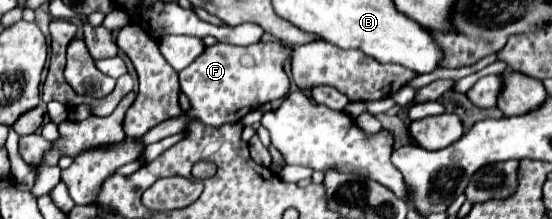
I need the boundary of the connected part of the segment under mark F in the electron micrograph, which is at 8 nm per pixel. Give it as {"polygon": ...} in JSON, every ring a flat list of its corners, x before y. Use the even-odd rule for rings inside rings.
{"polygon":[[257,42,253,46,229,46,229,44,215,44,205,48,205,52,185,70,179,72,181,90,189,98,189,110,183,116,169,118,155,128,151,128,141,140,143,144,153,144,165,136,185,132,189,122,199,120,205,126,219,128,221,124,235,124,241,122,245,114,263,104,285,98,289,92,289,76,285,72,285,62,291,60,291,52,281,46,279,42]]}

